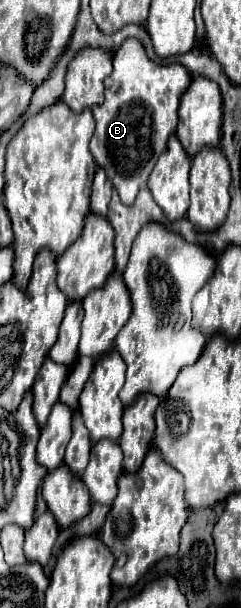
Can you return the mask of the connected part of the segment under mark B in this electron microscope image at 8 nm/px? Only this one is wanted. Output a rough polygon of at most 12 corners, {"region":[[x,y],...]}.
{"region":[[115,51],[91,155],[133,205],[191,75]]}

